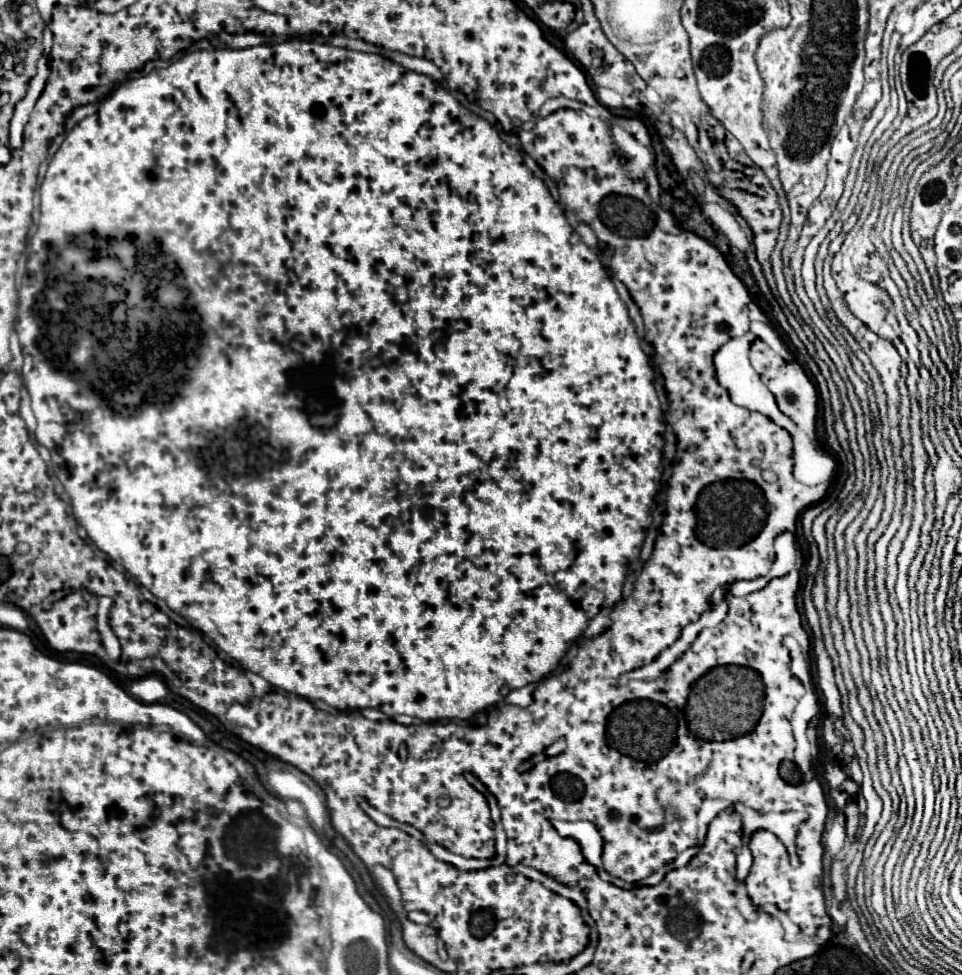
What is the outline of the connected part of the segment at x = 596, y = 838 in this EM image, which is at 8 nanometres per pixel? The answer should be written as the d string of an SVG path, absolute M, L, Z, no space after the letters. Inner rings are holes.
M577 820L577 822L555 822L555 828L561 836L571 836L577 840L577 844L581 846L581 851L587 862L591 862L598 870L600 877L607 882L610 882L617 887L629 890L629 883L625 882L627 886L619 886L619 882L623 882L620 878L611 877L608 875L602 866L602 849L603 838L599 834L599 830L595 828L595 824L587 822L587 820Z

